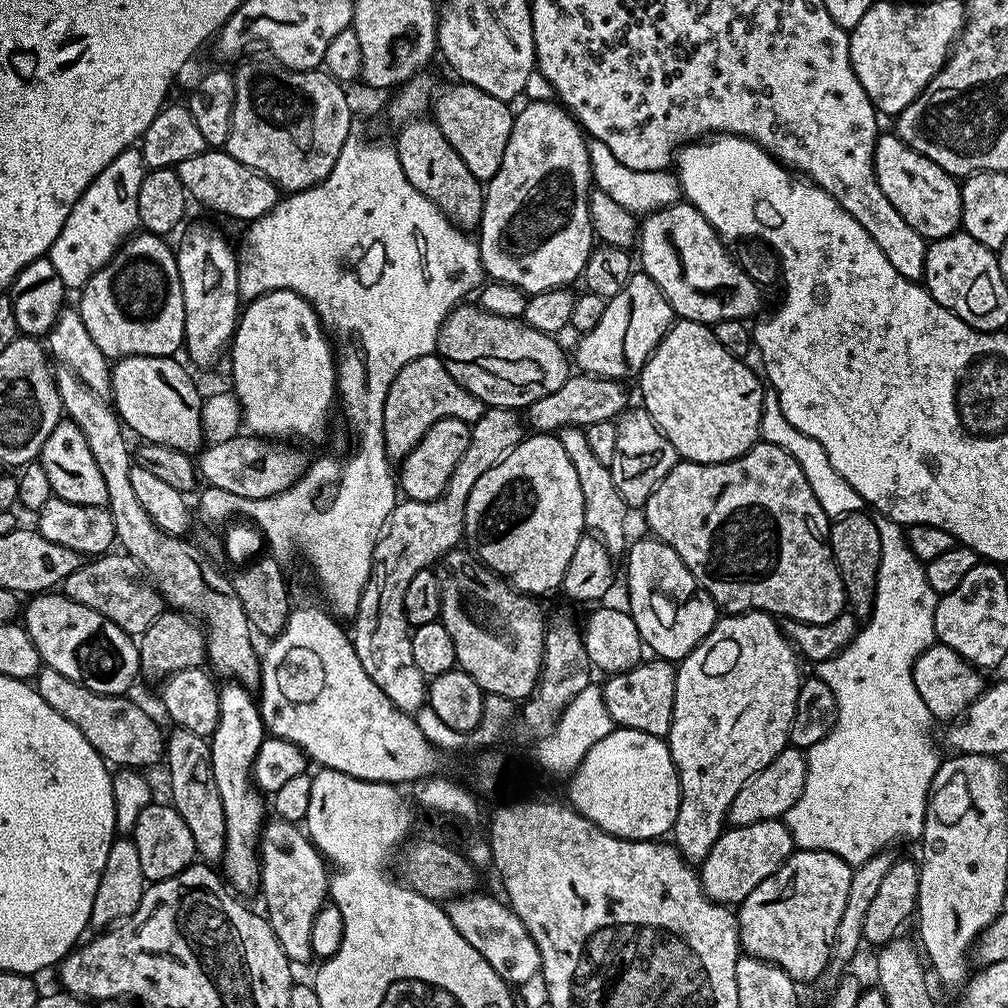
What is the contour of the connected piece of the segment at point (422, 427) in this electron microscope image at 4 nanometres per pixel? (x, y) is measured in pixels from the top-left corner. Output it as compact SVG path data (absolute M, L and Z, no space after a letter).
M439 355L414 358L414 362L406 362L402 370L390 382L390 390L386 394L384 407L384 449L392 462L403 460L404 456L434 426L434 422L442 422L446 418L461 420L472 425L482 418L486 405L470 390L466 390L457 380L450 378L444 368L444 361Z

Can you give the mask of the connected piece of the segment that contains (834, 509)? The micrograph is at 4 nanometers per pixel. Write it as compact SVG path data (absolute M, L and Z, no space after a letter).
M771 386L765 387L762 398L762 418L760 419L760 440L770 446L778 446L802 466L802 474L806 474L806 482L810 482L810 490L814 490L814 498L818 498L818 506L830 518L837 518L848 514L854 514L865 507L862 494L834 470L834 462L830 462L830 454L822 450L822 442L814 442L810 434L802 434L802 430L790 426L790 421L786 419L786 414L782 414L782 406L778 406L778 394Z

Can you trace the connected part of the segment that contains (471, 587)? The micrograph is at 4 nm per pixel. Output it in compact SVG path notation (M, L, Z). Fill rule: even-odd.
M453 550L447 552L444 557L435 565L434 571L438 578L438 586L442 594L442 606L440 607L440 623L446 626L446 630L450 634L451 640L454 641L454 654L459 671L470 674L470 678L474 678L474 682L480 688L481 692L489 696L501 696L513 702L523 702L532 695L536 688L536 682L540 678L540 668L544 665L544 633L546 631L546 623L544 624L544 612L540 609L541 601L528 595L527 592L520 592L512 587L503 576L497 576L495 572L491 572L485 564L480 563L471 551Z

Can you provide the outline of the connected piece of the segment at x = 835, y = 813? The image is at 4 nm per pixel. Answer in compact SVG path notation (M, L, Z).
M883 518L877 519L876 524L878 535L881 538L881 560L877 568L876 595L873 598L872 613L867 617L866 623L868 625L865 628L863 625L844 649L836 656L818 664L820 680L826 682L826 686L830 686L830 690L834 690L834 698L838 702L838 718L834 722L830 734L826 734L826 738L822 738L822 742L818 742L813 748L807 749L806 786L802 786L802 795L798 798L798 802L794 802L794 806L790 806L790 810L782 818L790 830L793 845L797 849L806 852L829 852L838 858L842 858L847 863L852 860L852 836L856 836L856 804L912 804L912 800L916 800L916 796L920 796L920 804L927 806L928 794L932 791L932 783L934 782L934 774L939 770L942 763L942 756L936 753L936 748L932 745L931 738L928 737L928 731L931 730L932 724L934 725L934 718L930 714L930 710L926 710L926 702L922 702L922 694L918 694L912 677L912 663L931 644L937 643L936 631L934 630L934 610L936 609L938 593L932 589L930 582L926 582L924 564L909 548L905 529L901 525L895 524L893 520Z

